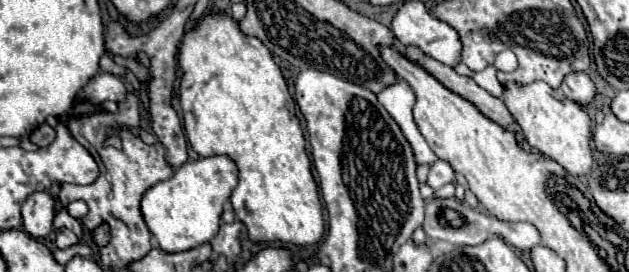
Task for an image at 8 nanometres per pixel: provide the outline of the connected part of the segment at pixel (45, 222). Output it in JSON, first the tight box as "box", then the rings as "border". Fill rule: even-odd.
{"box":[22,191,54,239],"border":[[[48,191],[32,193],[22,205],[24,229],[36,239],[46,237],[52,231],[54,213],[54,197]]]}

